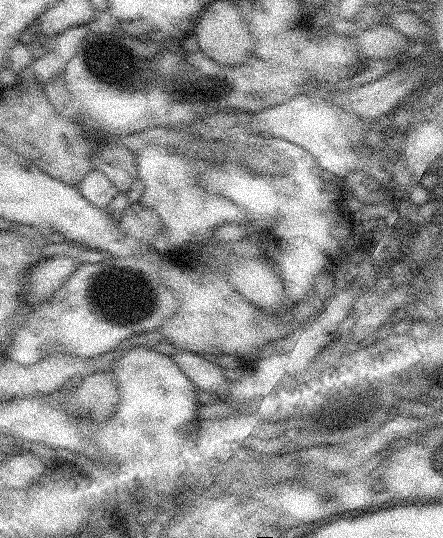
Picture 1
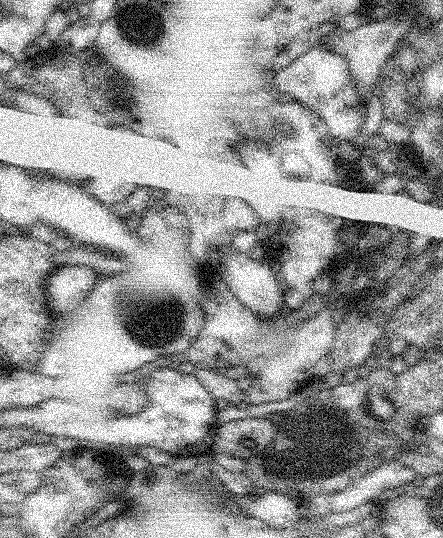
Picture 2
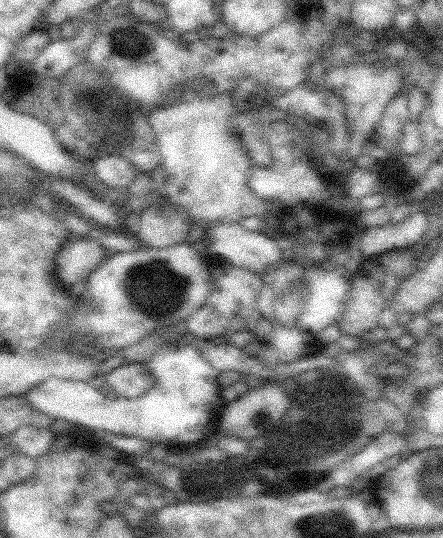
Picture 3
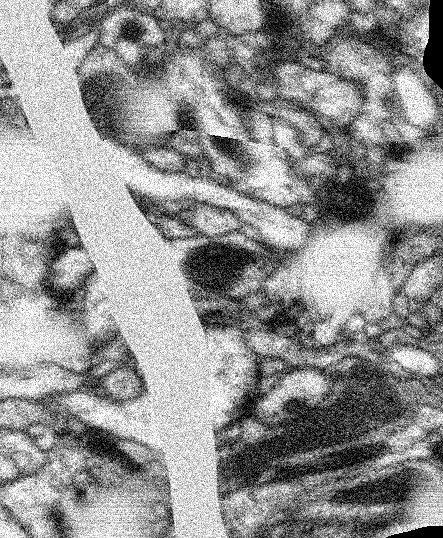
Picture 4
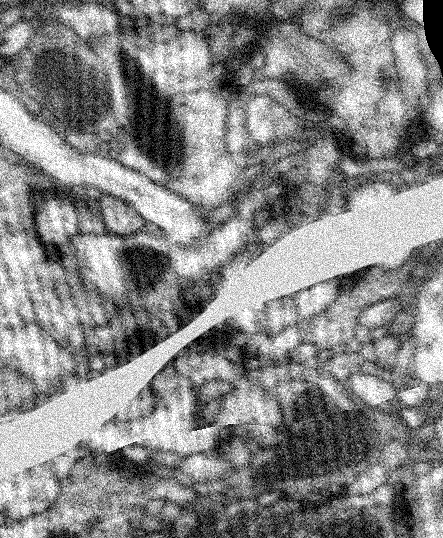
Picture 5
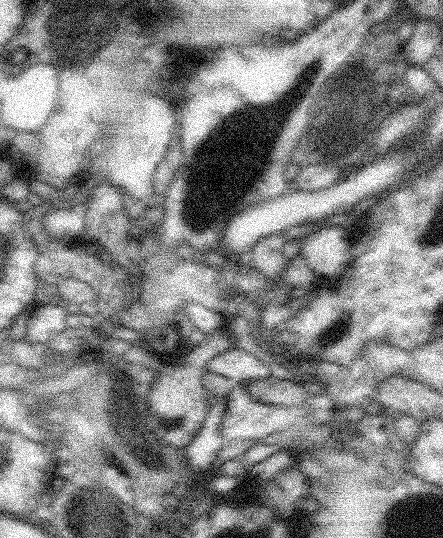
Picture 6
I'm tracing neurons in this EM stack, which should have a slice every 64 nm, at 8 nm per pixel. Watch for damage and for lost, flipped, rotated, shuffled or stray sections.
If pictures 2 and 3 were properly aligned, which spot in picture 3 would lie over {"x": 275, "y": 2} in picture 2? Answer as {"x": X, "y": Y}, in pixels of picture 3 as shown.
{"x": 272, "y": 28}

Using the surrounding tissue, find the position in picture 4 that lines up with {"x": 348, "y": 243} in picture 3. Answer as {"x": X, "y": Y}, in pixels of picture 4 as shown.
{"x": 379, "y": 220}

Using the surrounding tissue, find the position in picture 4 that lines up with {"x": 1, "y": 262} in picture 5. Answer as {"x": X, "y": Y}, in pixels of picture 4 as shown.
{"x": 18, "y": 312}

